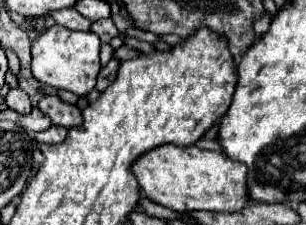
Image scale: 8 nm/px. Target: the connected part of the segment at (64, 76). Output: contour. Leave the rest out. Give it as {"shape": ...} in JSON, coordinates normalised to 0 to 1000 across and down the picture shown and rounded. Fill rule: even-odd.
{"shape":[[[173,107],[127,178],[101,196],[101,249],[108,249],[101,320],[134,373],[173,391],[212,391],[252,427],[278,427],[310,391],[310,347],[330,302],[324,204],[330,178],[310,142],[258,142]]]}

